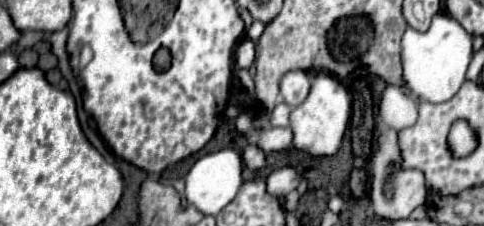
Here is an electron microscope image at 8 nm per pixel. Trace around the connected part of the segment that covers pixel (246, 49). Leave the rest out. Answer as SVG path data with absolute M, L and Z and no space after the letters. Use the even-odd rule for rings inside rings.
M248 38L236 48L236 66L238 68L252 68L256 60L256 48L254 42L250 42Z

